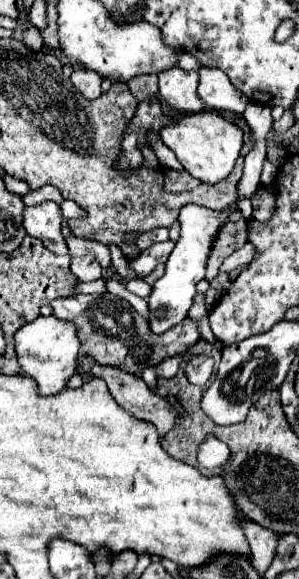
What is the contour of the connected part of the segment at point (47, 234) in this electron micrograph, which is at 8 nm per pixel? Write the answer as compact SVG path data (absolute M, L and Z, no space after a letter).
M53 201L41 203L37 207L27 207L23 211L23 227L25 227L27 235L37 237L55 255L69 253L67 243L61 235L61 223L63 223L61 209Z

